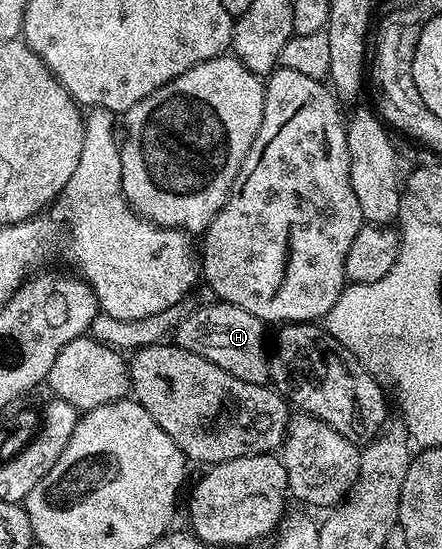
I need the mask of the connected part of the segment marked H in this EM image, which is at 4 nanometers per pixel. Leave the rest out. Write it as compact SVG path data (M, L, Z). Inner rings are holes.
M213 300L210 306L201 306L184 315L175 331L176 345L187 352L195 352L195 356L203 356L211 360L211 364L219 364L223 372L231 372L239 380L247 384L266 385L270 381L270 351L265 351L266 323L260 322L251 312L243 312L230 302Z

